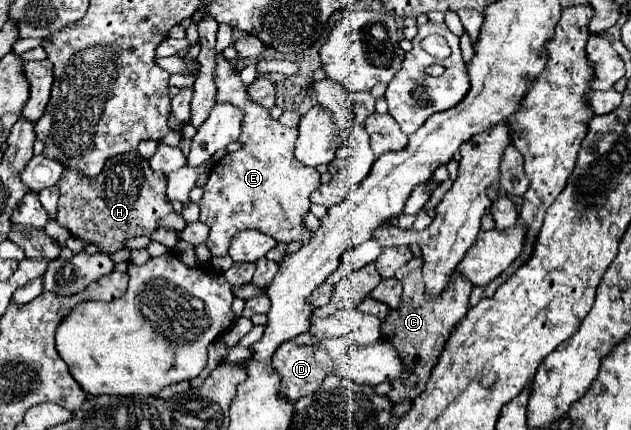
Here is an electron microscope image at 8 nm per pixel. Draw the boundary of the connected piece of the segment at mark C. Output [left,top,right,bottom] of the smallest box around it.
[381,257,473,405]

